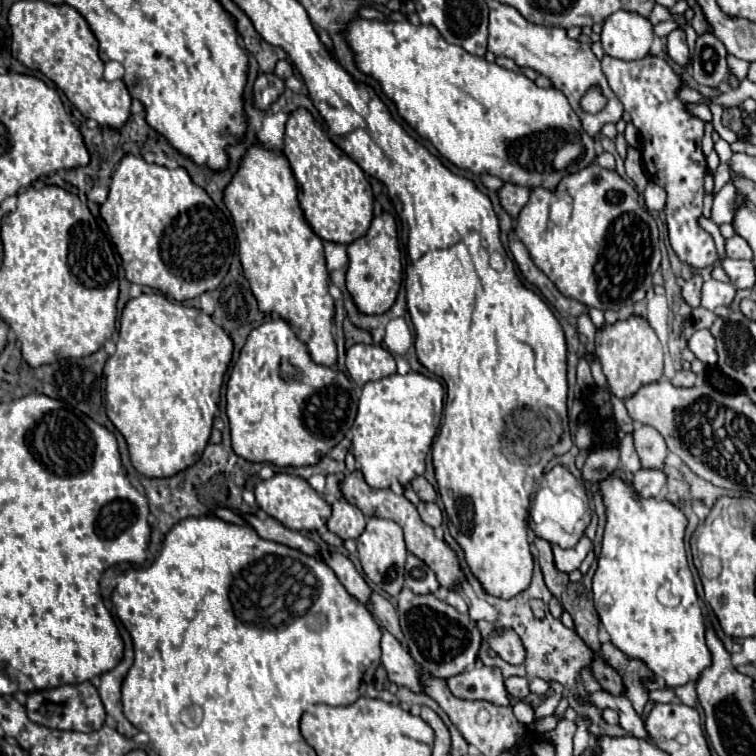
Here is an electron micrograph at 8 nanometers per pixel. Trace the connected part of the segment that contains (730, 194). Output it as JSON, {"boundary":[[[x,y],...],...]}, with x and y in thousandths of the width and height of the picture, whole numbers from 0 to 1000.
{"boundary":[[[959,242],[956,250],[946,258],[943,263],[943,274],[940,274],[940,292],[948,298],[956,295],[967,295],[972,276],[978,271],[978,258],[970,242]]]}

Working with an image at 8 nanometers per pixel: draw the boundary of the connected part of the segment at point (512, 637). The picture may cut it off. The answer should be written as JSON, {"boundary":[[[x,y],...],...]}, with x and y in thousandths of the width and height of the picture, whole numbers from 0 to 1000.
{"boundary":[[[652,832],[647,837],[647,856],[676,880],[694,874],[694,856],[679,832]]]}

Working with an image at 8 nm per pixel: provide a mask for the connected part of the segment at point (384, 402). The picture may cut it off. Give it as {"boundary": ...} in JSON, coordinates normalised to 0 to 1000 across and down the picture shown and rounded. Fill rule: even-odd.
{"boundary":[[[557,493],[528,496],[488,504],[480,509],[472,552],[464,565],[467,573],[467,602],[478,615],[485,642],[496,647],[512,647],[520,634],[533,644],[560,628],[562,604],[578,575],[578,565],[586,544],[586,512],[578,501]]]}

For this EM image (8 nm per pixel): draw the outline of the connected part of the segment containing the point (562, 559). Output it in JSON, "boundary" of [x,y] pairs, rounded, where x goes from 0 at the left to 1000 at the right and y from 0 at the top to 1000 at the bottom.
{"boundary":[[[771,708],[766,713],[766,718],[755,726],[742,726],[739,721],[731,721],[731,734],[734,734],[734,747],[739,755],[755,758],[758,753],[766,753],[769,742],[774,739],[774,734],[782,729],[782,716],[776,713],[776,708]]]}

